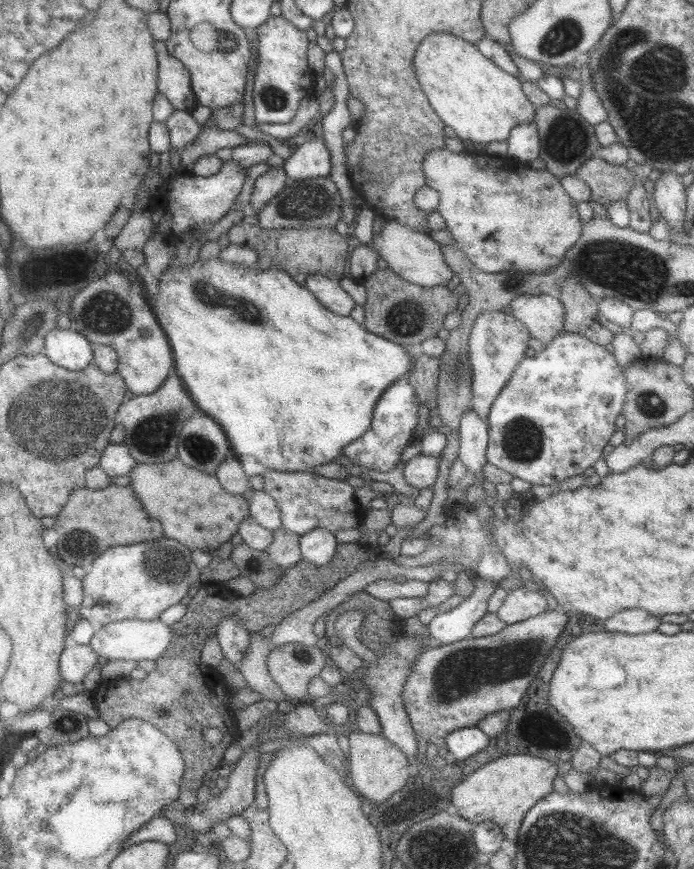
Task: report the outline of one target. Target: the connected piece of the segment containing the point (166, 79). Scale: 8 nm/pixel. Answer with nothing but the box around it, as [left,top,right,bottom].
[154,41,199,114]

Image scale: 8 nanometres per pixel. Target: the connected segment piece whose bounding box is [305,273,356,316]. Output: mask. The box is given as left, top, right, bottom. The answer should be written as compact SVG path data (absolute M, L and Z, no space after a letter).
M320 273L308 274L305 287L314 294L314 296L328 310L342 316L350 315L354 310L355 302L350 294L342 288L339 281L332 280Z

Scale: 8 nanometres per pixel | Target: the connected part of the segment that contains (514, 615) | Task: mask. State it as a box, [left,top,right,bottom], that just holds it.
[497,588,548,625]

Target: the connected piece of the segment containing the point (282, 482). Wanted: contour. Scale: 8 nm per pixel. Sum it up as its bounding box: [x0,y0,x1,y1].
[264,471,366,536]

